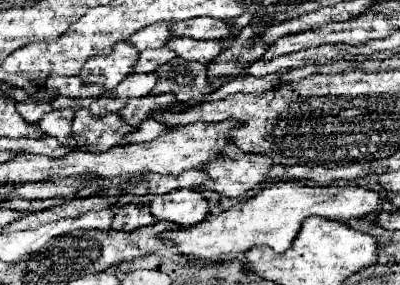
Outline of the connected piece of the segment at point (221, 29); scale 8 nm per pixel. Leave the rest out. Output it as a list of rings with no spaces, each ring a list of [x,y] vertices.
[[[208,17],[172,23],[172,31],[176,31],[176,37],[192,37],[192,39],[224,39],[232,35],[228,23]]]

